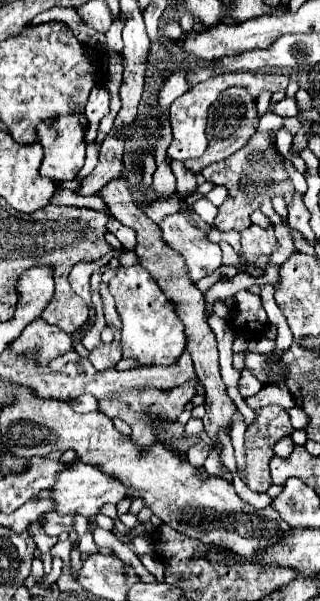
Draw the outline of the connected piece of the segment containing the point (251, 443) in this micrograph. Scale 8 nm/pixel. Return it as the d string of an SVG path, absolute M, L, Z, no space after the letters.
M267 405L267 407L259 409L255 413L255 421L251 425L247 425L247 431L245 431L245 471L239 473L239 477L247 483L247 487L251 491L265 493L273 485L271 477L269 477L269 463L273 457L273 447L281 437L289 435L289 431L293 431L289 413L287 413L287 409L283 409L279 405Z

